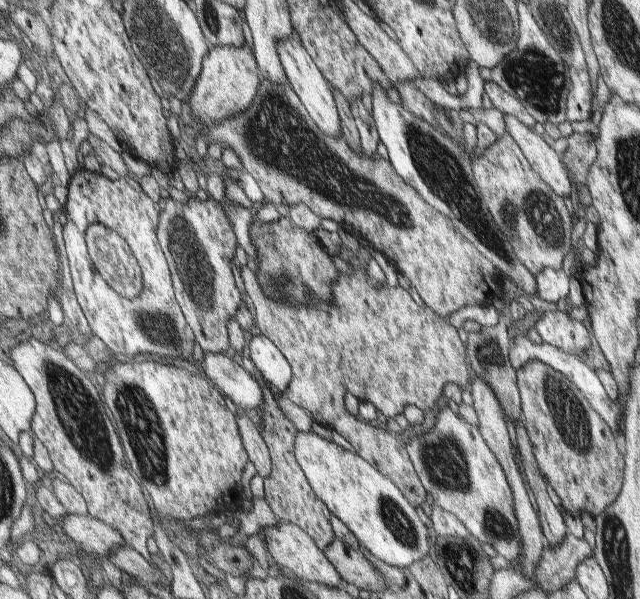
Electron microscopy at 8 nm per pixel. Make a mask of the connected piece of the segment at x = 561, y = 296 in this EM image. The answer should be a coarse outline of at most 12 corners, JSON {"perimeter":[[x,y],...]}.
{"perimeter":[[562,269],[533,274],[536,296],[558,304],[569,292],[569,277]]}

